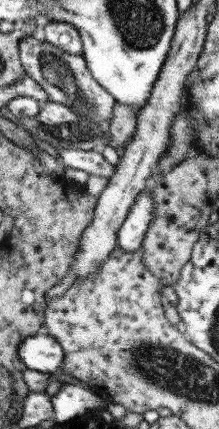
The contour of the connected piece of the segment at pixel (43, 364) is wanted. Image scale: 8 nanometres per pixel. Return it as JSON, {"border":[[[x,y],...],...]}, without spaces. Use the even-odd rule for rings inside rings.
{"border":[[[41,331],[20,342],[16,356],[25,369],[53,374],[62,364],[63,352],[58,342]]]}

